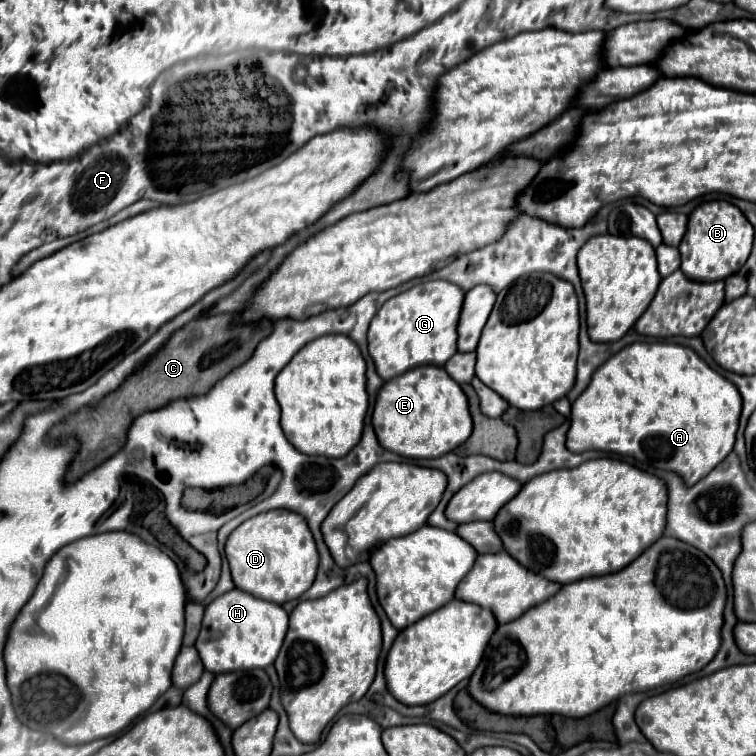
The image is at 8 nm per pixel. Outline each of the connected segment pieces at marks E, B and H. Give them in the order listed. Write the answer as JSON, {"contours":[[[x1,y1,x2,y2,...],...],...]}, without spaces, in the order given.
{"contours":[[[419,365,385,381,377,393,371,423,381,447,409,459,441,457,463,445,473,429,465,393,437,365]],[[707,201,701,203,691,215,687,233,679,245,681,251,681,271,693,281,721,281,737,273,749,253,753,243,753,227,747,217,727,201]],[[231,589,215,597,205,607,203,627,195,643,195,649,203,661,205,671,211,671,215,675,231,671,265,669,275,661,283,645,287,621,289,615,283,611,281,605,275,605,271,601,261,601,239,589]]]}

